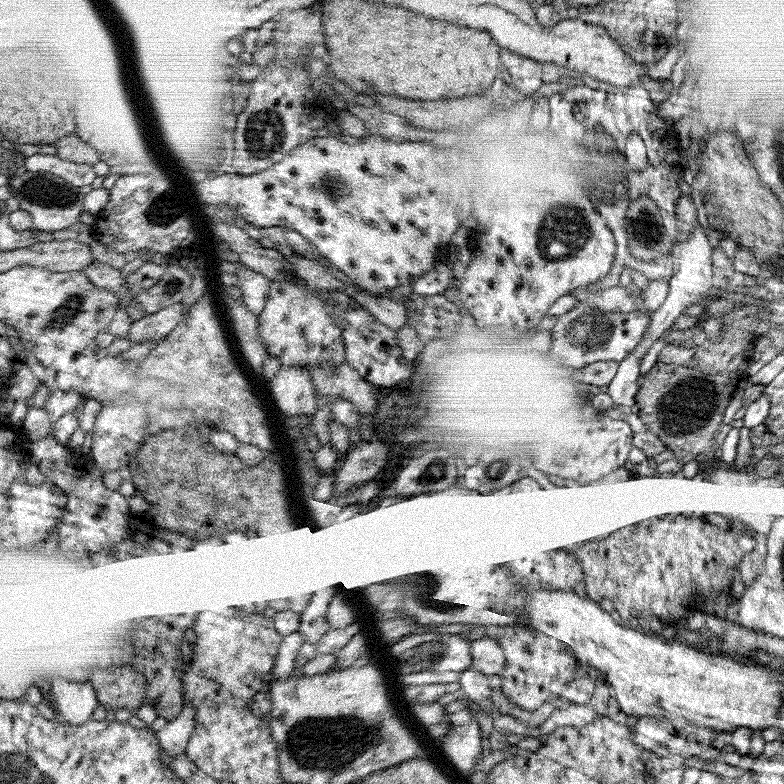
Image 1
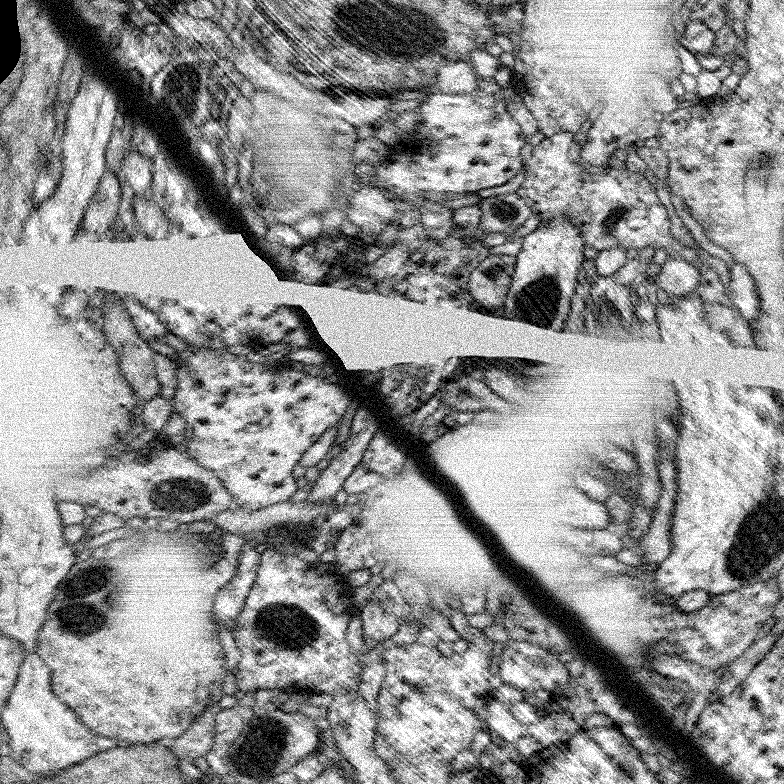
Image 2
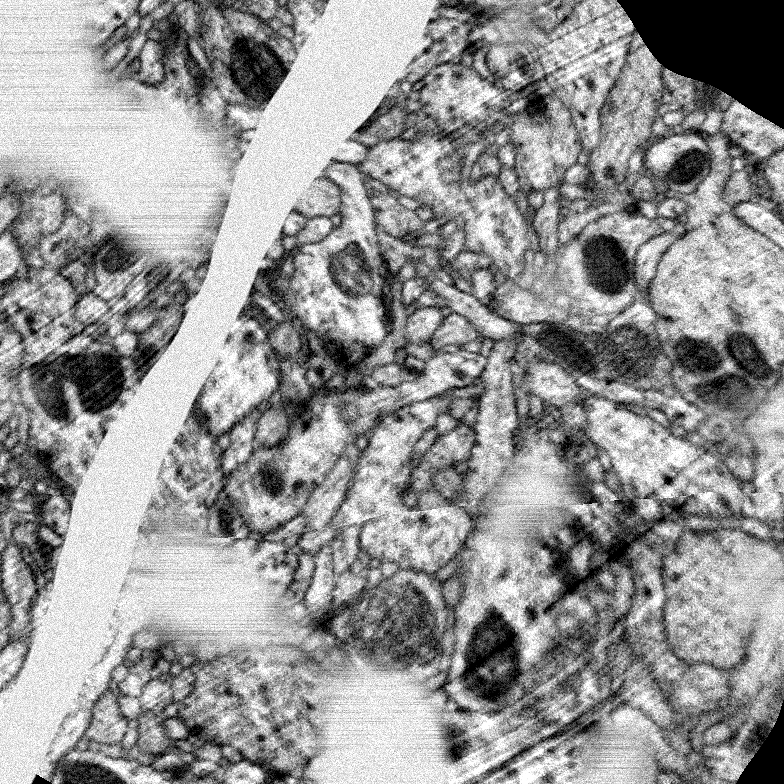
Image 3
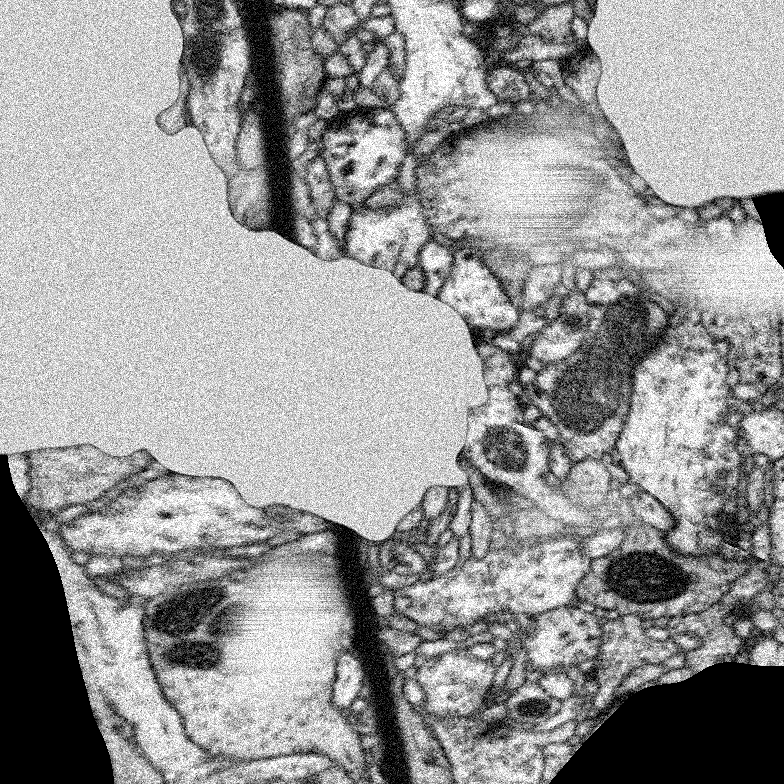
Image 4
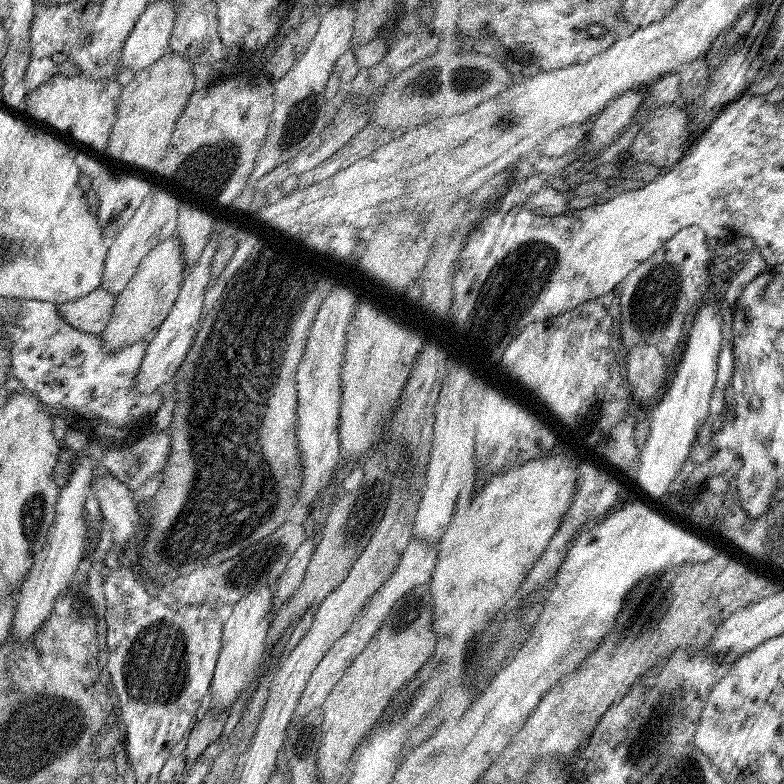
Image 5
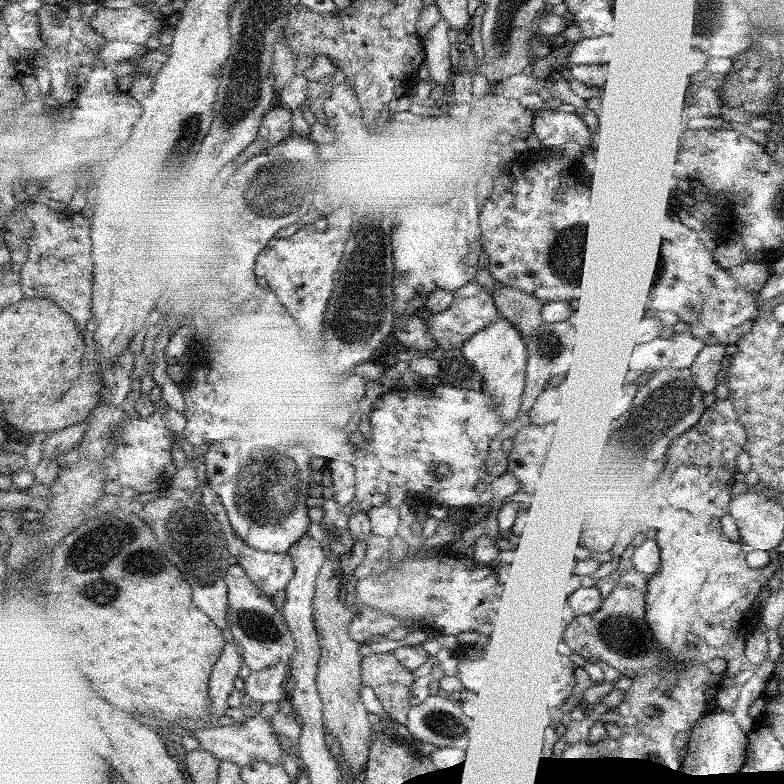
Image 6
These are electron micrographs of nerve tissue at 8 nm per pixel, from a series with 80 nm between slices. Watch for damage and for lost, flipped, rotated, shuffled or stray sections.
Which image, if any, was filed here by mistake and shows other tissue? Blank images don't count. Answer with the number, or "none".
5

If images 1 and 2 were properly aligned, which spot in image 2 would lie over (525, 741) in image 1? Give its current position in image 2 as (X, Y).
(689, 217)

